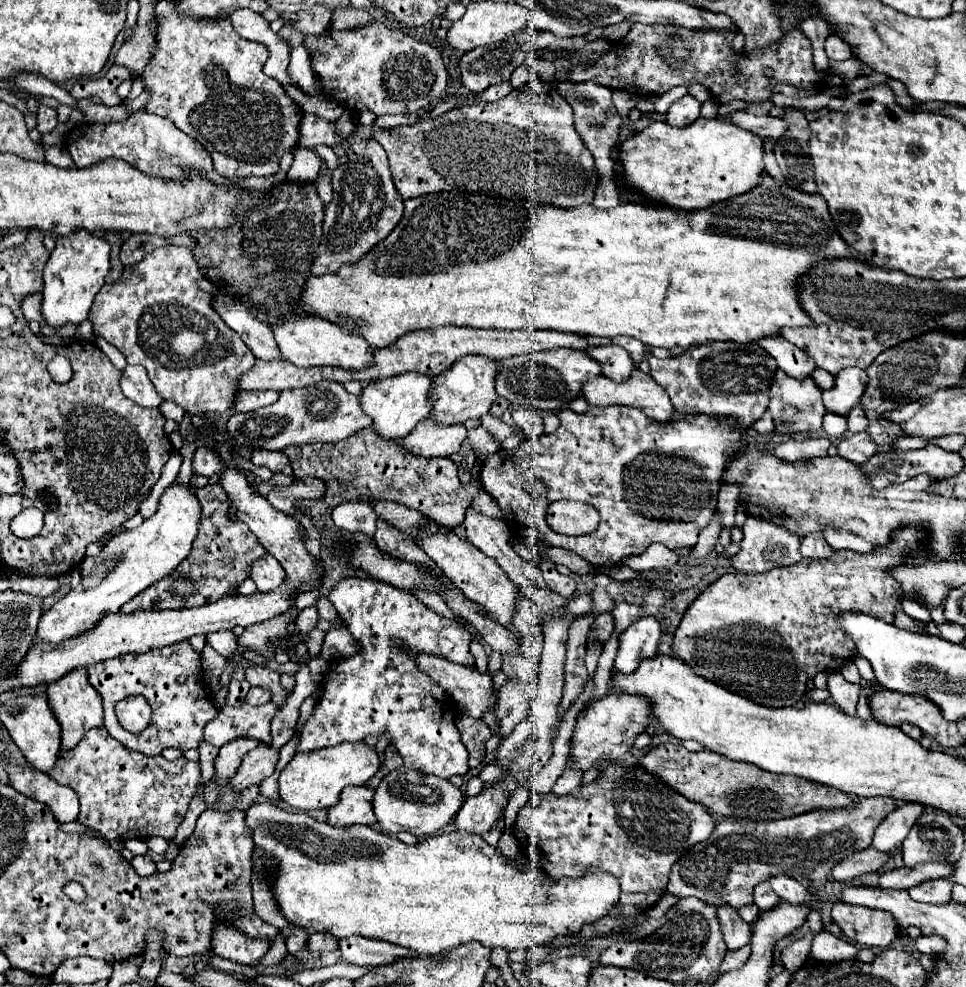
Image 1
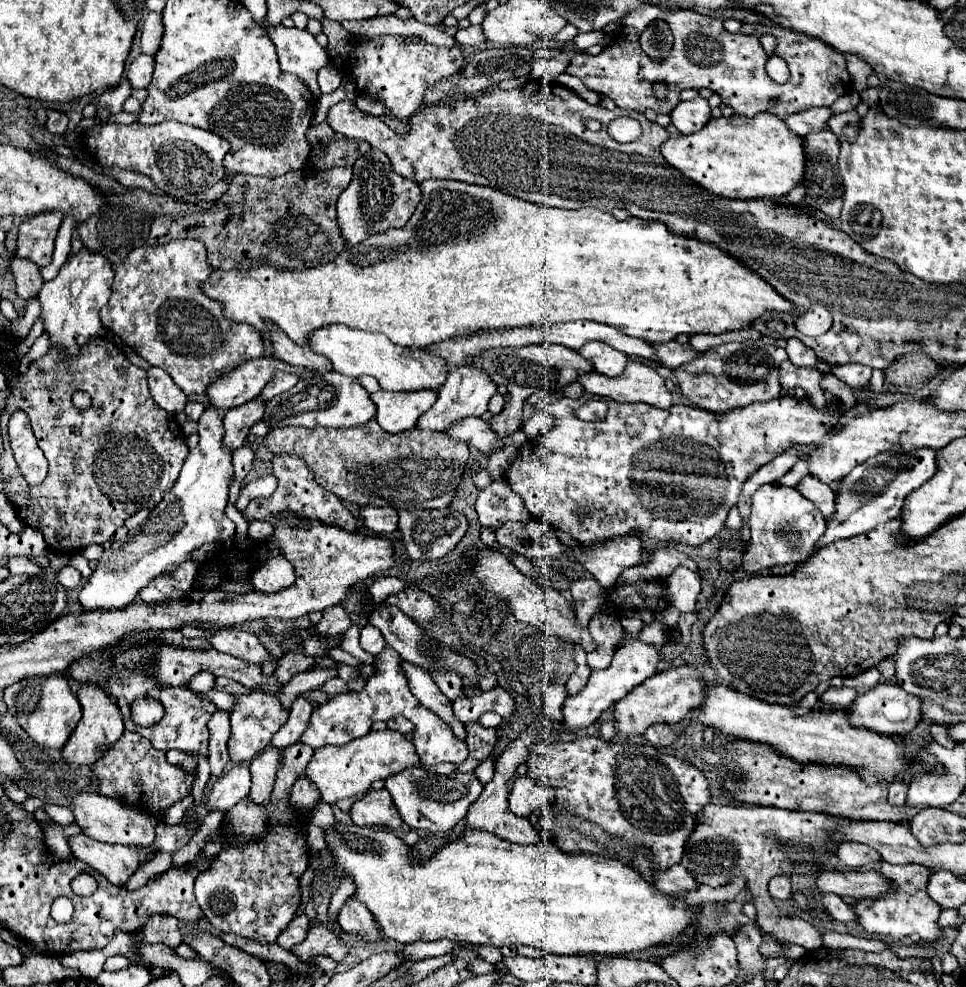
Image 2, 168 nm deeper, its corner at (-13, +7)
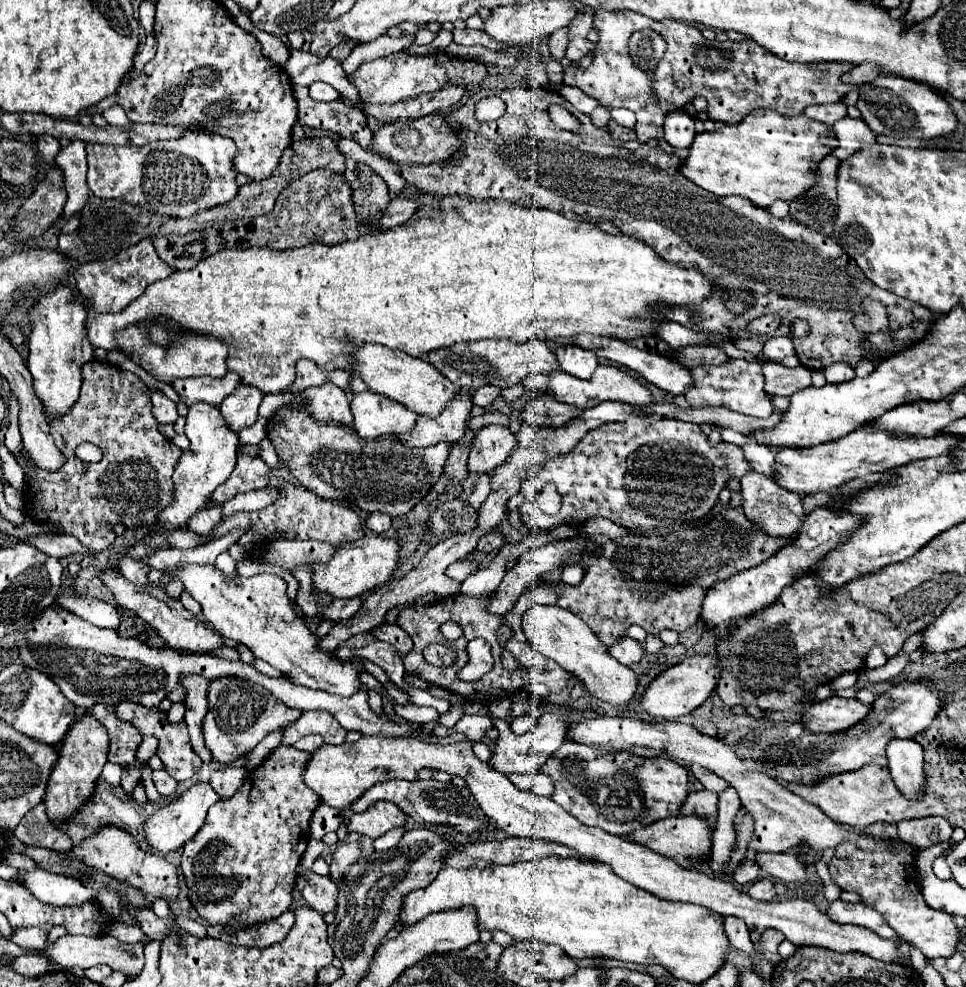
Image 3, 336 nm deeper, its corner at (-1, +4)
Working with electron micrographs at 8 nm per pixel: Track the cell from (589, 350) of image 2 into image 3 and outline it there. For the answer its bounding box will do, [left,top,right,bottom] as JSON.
[555,345,599,379]

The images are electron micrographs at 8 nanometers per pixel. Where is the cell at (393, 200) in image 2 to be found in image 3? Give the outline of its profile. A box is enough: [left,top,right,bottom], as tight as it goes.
[381,197,421,229]

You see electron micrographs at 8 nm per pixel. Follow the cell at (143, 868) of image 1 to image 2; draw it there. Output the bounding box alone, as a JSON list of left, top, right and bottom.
[69,834,159,886]

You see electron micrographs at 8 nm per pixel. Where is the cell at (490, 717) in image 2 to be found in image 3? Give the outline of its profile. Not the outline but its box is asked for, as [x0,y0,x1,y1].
[303,715,911,965]

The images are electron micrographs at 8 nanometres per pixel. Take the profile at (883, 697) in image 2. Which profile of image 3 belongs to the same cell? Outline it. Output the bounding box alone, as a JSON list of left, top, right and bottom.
[801,695,871,733]

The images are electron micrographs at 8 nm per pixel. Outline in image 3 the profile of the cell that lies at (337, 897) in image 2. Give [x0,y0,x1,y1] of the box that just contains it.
[331,843,361,883]

